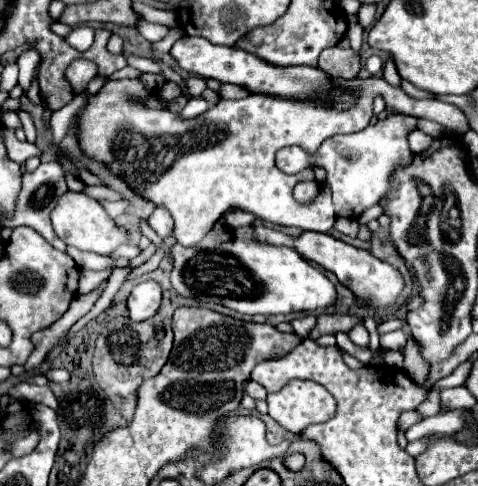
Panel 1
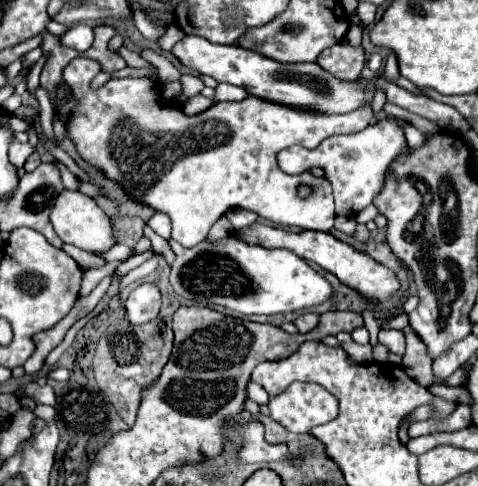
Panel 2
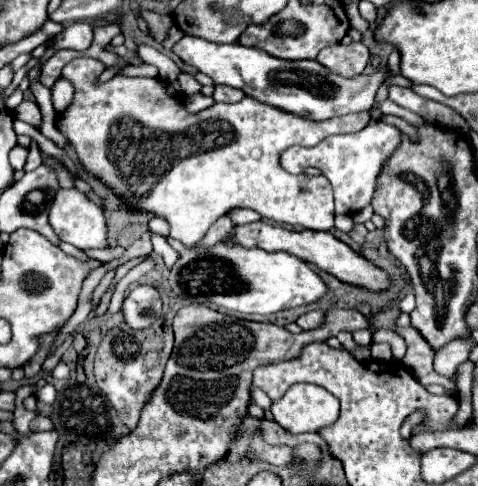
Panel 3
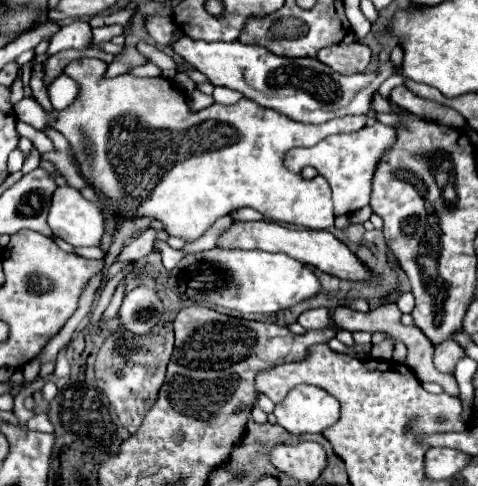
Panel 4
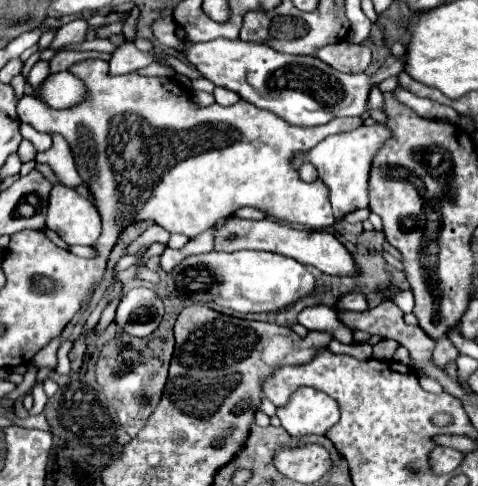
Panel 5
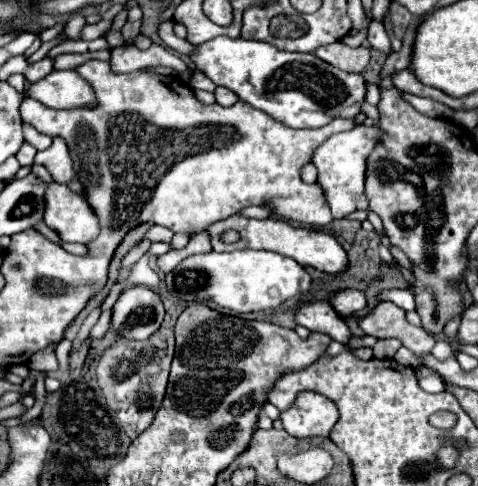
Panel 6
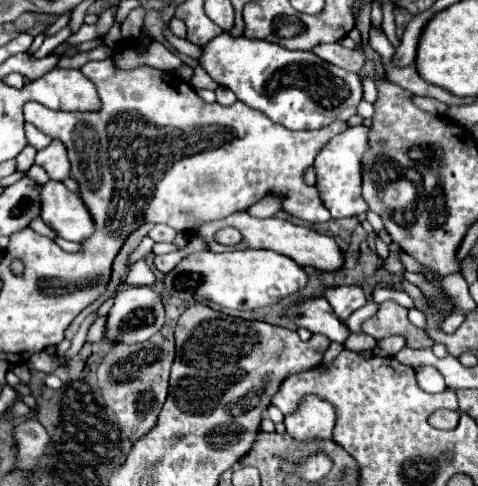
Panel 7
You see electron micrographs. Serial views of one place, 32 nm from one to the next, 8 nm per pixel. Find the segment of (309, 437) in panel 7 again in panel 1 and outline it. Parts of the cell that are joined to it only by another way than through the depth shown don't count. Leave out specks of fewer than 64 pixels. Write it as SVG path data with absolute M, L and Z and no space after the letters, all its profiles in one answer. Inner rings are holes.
M292 380L276 394L268 394L268 414L286 430L300 434L312 424L336 414L336 400L324 386L308 380Z

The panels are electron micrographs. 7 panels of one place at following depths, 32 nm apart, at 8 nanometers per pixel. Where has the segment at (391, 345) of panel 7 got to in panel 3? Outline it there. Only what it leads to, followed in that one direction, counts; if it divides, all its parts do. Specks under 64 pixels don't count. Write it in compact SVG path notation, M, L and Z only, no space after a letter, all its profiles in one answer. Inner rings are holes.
M372 344L370 354L374 360L384 360L384 362L388 362L392 358L392 350L388 344Z

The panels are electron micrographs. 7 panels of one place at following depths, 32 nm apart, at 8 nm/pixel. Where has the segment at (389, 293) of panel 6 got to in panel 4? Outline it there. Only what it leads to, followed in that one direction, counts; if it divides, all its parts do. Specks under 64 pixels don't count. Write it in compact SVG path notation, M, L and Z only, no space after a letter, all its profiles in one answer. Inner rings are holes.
M412 292L402 294L397 301L397 306L402 313L410 314L415 306L415 298Z

